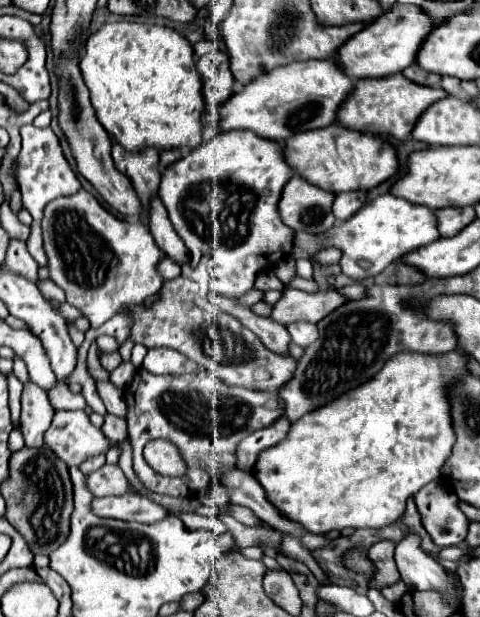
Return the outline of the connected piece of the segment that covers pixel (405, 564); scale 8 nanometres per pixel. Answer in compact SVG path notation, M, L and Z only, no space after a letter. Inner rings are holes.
M415 533L405 535L395 547L395 563L401 581L411 589L441 589L455 601L455 589L445 573L445 567L421 549L421 537Z

